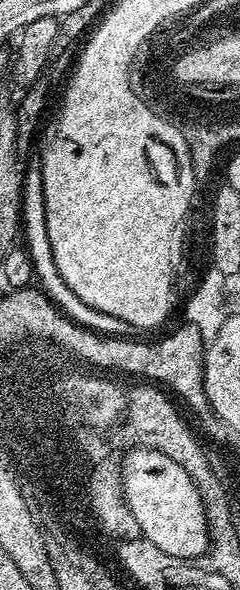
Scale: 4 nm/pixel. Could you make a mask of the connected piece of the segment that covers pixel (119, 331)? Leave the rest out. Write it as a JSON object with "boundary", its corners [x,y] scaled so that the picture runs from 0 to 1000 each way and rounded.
{"boundary":[[[138,263],[104,280],[104,307],[92,310],[88,392],[96,420],[129,432],[150,481],[175,497],[204,502],[213,514],[229,514],[229,520],[246,520],[246,527],[279,534],[279,541],[329,547],[329,554],[363,554],[379,561],[425,564],[438,571],[554,575],[575,569],[579,559],[546,547],[513,547],[513,541],[479,541],[471,534],[417,531],[363,520],[363,514],[346,514],[346,507],[329,507],[329,500],[313,500],[313,493],[279,486],[263,466],[246,466],[246,453],[229,453],[229,432],[213,432],[213,403],[196,398],[196,342],[179,337],[179,290],[167,264],[154,263]]]}

